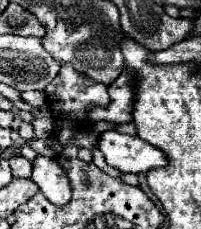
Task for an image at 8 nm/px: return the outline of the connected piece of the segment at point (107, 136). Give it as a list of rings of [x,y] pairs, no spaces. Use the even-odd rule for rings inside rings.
[[[104,131],[100,135],[100,151],[104,153],[106,163],[122,173],[146,173],[148,169],[164,167],[168,163],[158,147],[142,141],[138,135],[124,135],[118,131]]]

